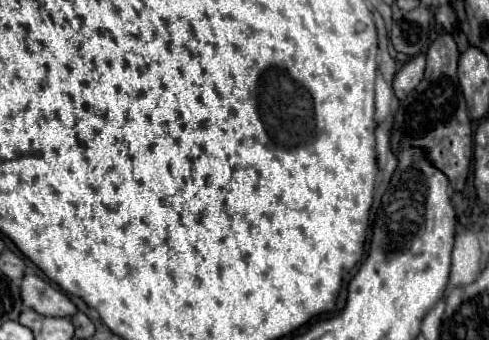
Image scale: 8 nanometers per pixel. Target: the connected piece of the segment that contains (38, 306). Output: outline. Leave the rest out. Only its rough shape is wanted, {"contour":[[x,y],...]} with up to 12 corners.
{"contour":[[35,274],[21,280],[21,300],[41,316],[73,316],[75,304]]}

